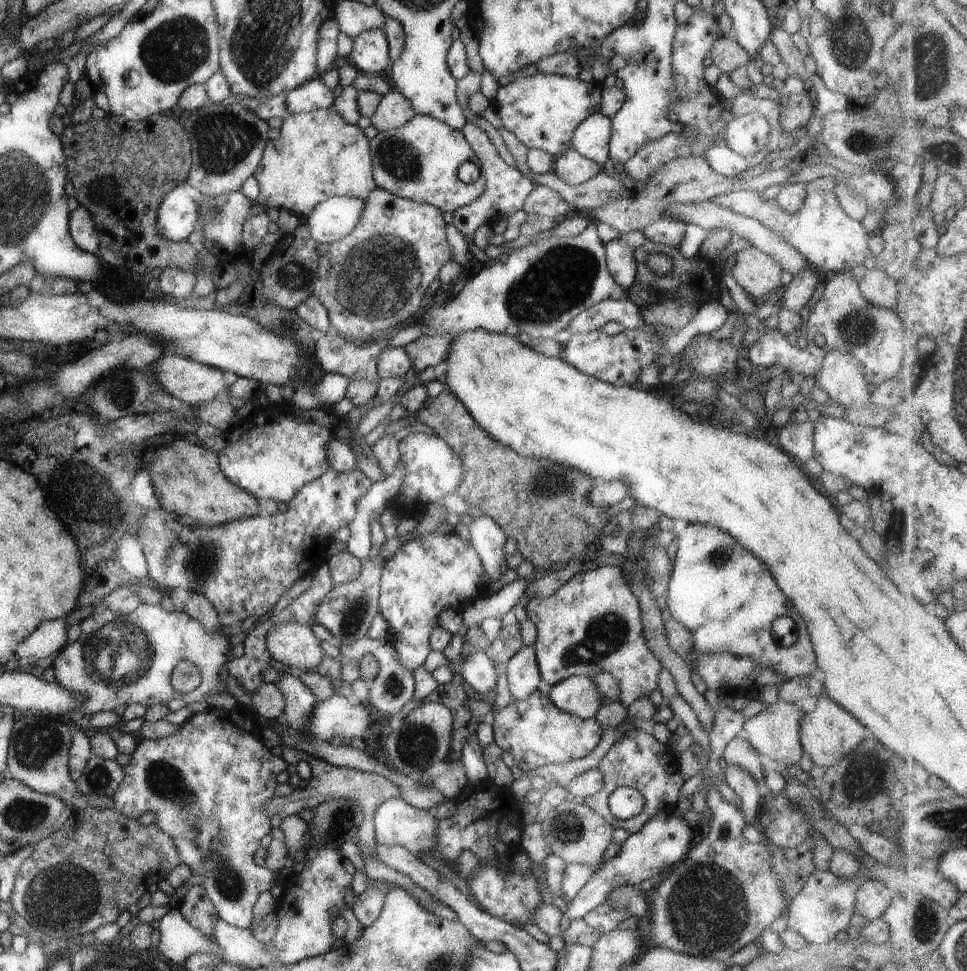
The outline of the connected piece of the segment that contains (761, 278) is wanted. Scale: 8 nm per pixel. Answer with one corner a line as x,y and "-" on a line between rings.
750,245
735,253
730,274
747,295
761,296
780,285
781,271
780,264
772,256

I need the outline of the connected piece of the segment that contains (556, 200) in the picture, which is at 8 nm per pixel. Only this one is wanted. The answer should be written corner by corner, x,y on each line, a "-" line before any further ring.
536,185
525,197
522,210
527,215
559,220
571,212
572,208
556,190
545,185

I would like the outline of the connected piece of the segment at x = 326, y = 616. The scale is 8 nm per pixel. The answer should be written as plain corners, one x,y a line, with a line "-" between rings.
376,557
363,559
360,573
350,581
340,585
333,585
329,592
322,598
317,605
315,612
312,613
314,622
326,628
333,639
350,639
351,641
363,638
369,622
373,620
373,616
379,612
378,610
378,578
381,572
383,559

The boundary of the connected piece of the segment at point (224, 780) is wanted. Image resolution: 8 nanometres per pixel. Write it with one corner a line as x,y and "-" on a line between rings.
207,706
206,709
191,714
184,720
178,729
169,736
158,739
141,739
137,741
134,751
130,754
131,760
127,766
123,767
123,778
115,792
111,796
113,803
113,810
123,814
123,816
130,819
137,819
144,812
155,813
155,824
169,836
173,837
174,845
177,851
177,856
181,863
188,866
192,871
191,876
194,883
199,884
206,895
209,897
213,908
216,910
217,918
221,919
228,925
247,929
250,926
253,903
257,900
257,896
264,890
271,890
275,883
278,883
278,872
273,872
265,866
257,865
254,861
254,852
257,852
258,845
261,844
261,838
270,832
271,826
269,819
260,811
260,804
263,804
269,797
273,797
273,789
277,784
275,777
283,771
289,771
290,768
281,759
275,748
267,741
262,733
262,726
259,721
253,719
250,715
246,715
241,711
222,712
218,707
211,708

